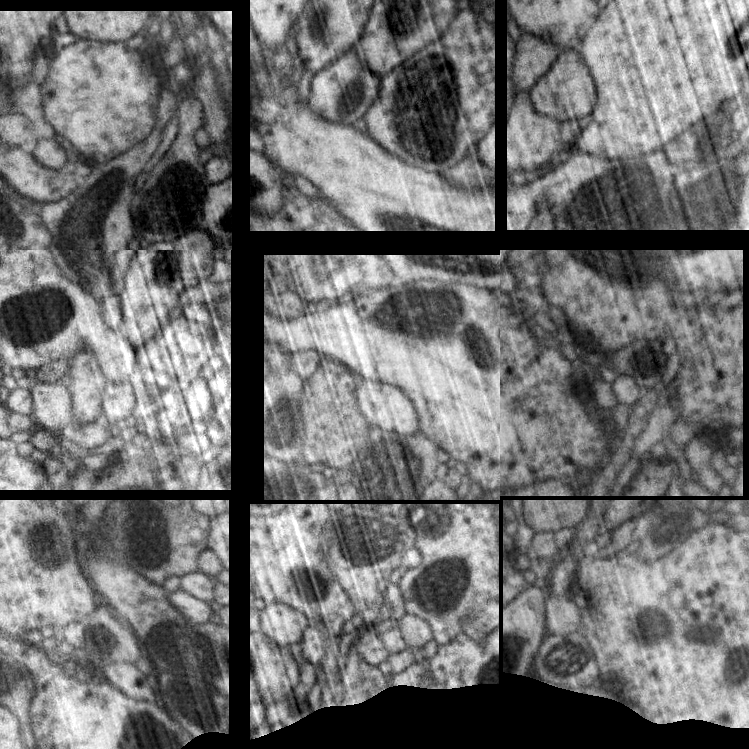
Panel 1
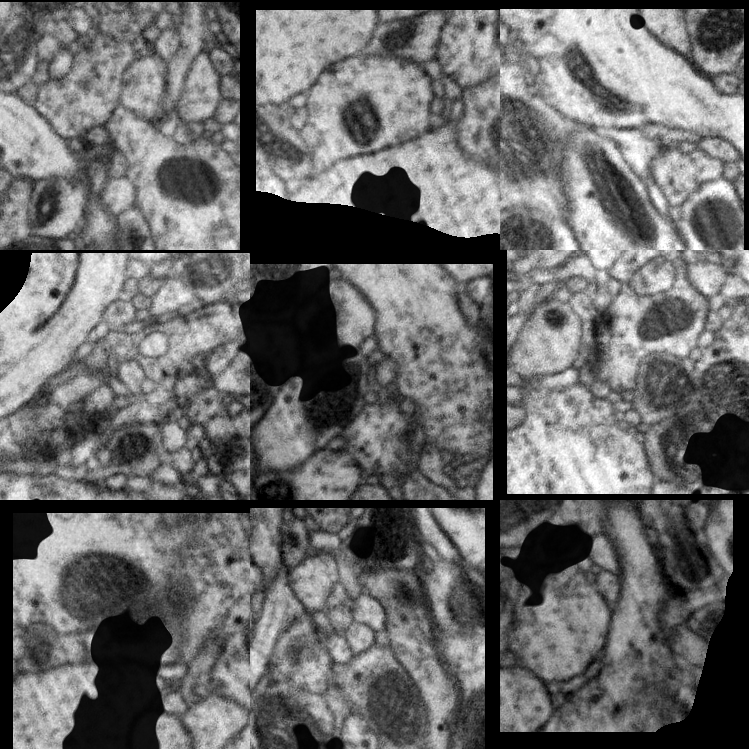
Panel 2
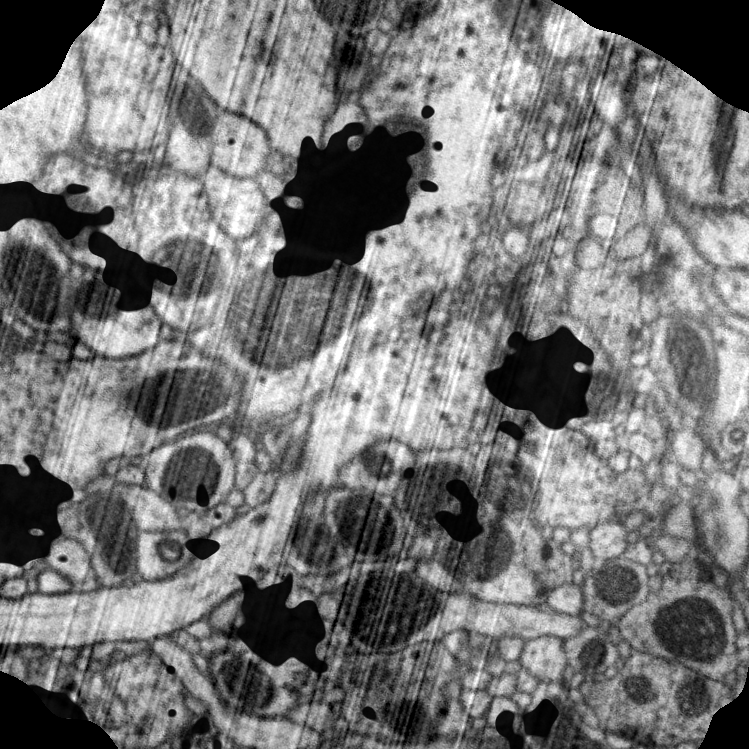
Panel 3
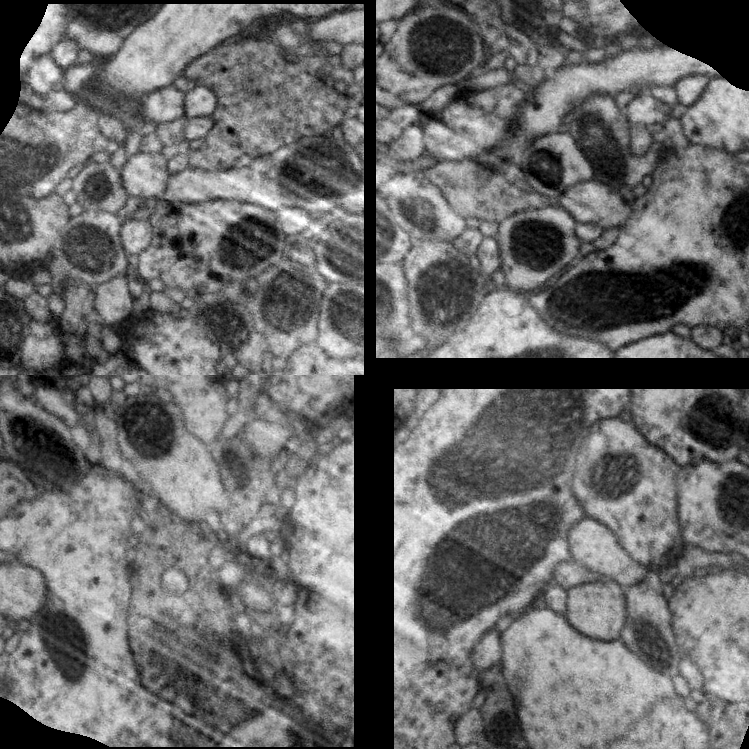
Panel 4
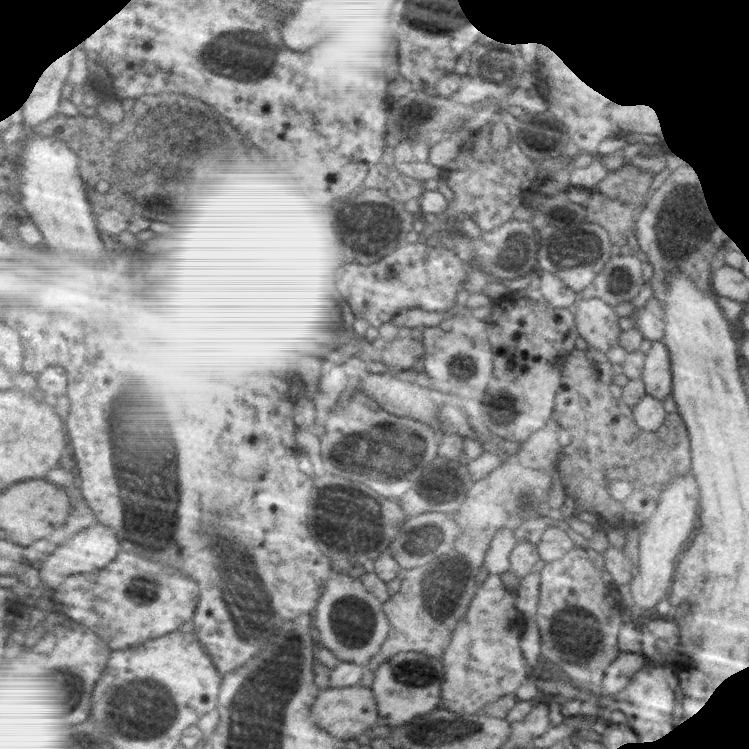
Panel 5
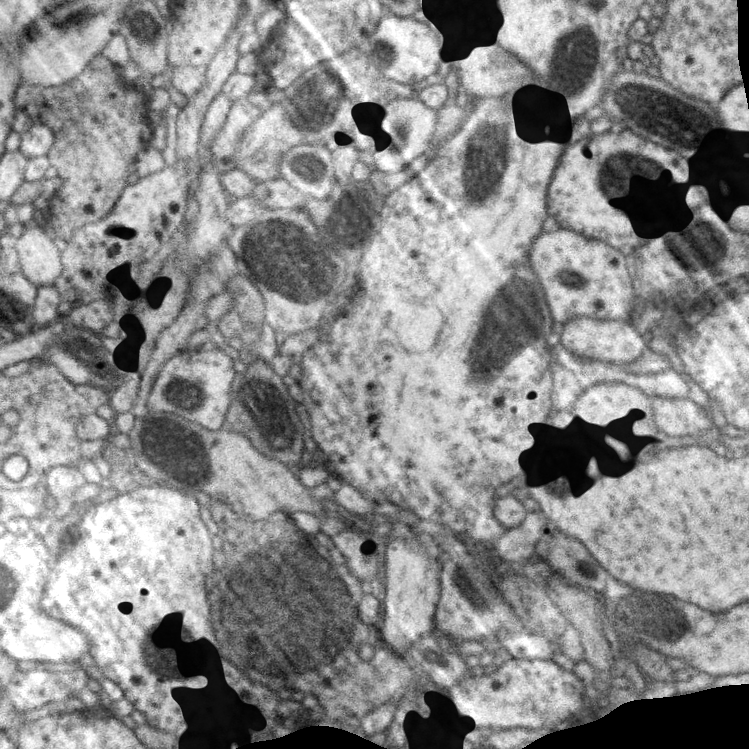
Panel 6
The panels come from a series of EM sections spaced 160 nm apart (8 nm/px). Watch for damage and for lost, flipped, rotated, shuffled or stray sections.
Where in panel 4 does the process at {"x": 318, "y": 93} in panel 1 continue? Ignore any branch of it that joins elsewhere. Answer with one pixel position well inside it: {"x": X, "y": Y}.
{"x": 691, "y": 415}

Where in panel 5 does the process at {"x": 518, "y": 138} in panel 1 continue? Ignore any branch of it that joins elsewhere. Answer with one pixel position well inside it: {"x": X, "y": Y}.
{"x": 93, "y": 548}

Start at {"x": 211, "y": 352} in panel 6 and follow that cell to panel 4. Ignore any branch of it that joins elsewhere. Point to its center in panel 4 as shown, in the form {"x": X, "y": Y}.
{"x": 180, "y": 361}

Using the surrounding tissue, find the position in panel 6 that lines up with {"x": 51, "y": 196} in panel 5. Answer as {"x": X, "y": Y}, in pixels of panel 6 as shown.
{"x": 403, "y": 657}

